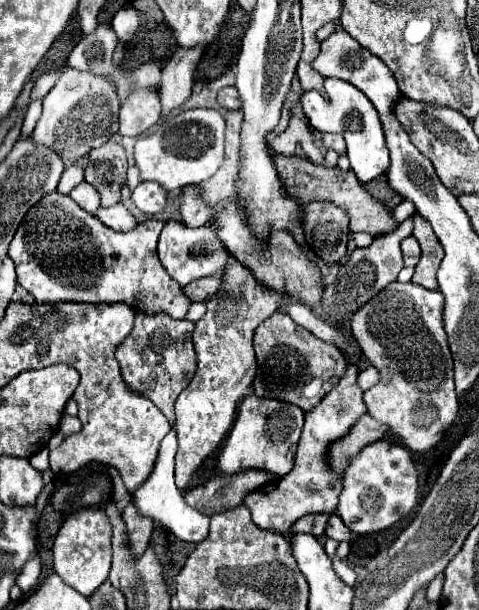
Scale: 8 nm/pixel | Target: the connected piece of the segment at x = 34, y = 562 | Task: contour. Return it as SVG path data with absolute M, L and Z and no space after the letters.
M34 554L22 568L22 572L16 578L16 584L22 588L23 593L29 593L38 584L38 576L40 576L40 556Z

